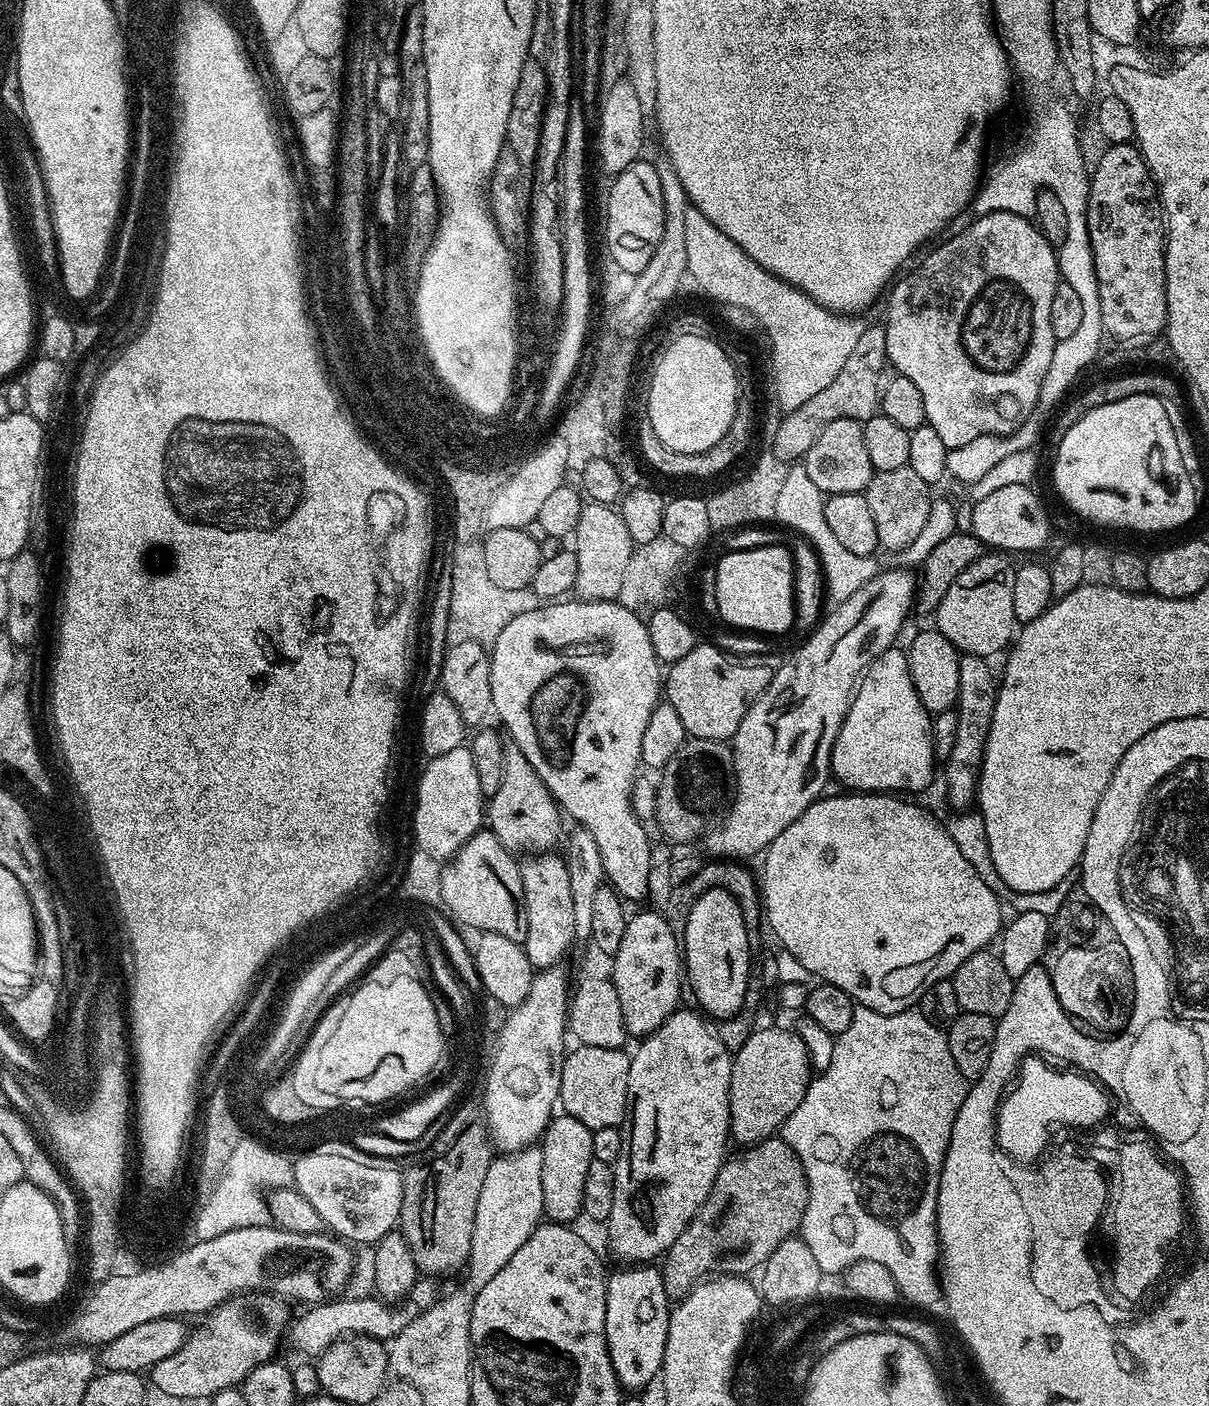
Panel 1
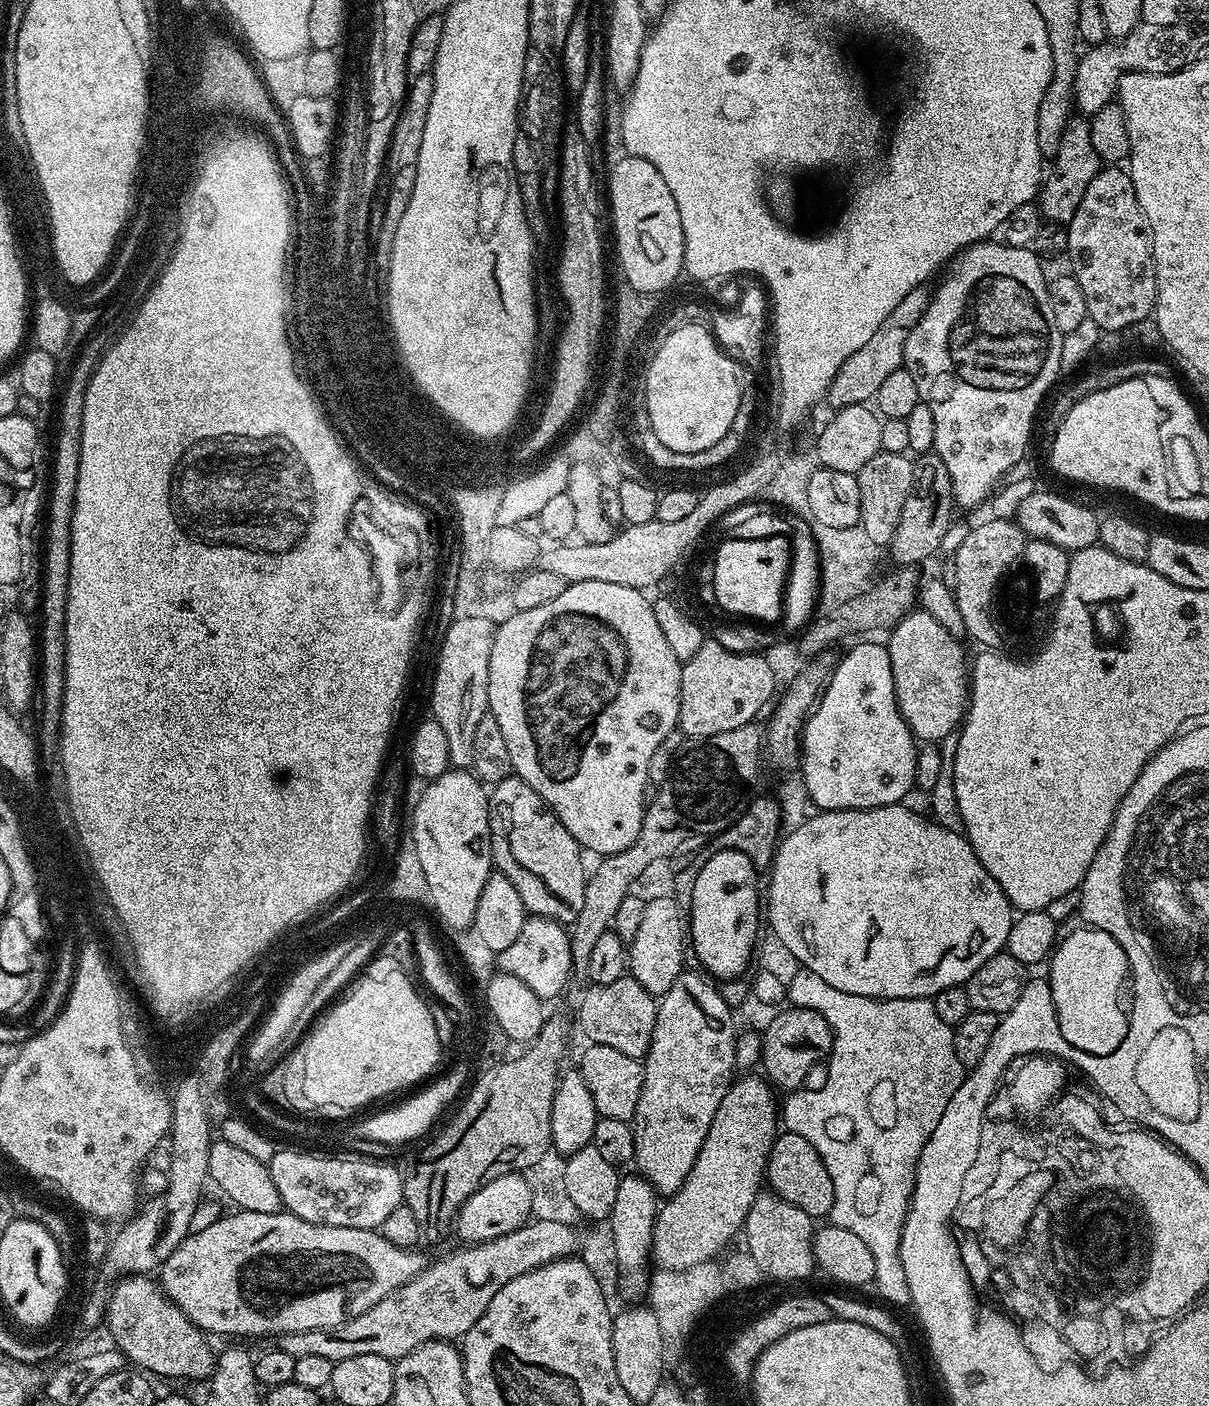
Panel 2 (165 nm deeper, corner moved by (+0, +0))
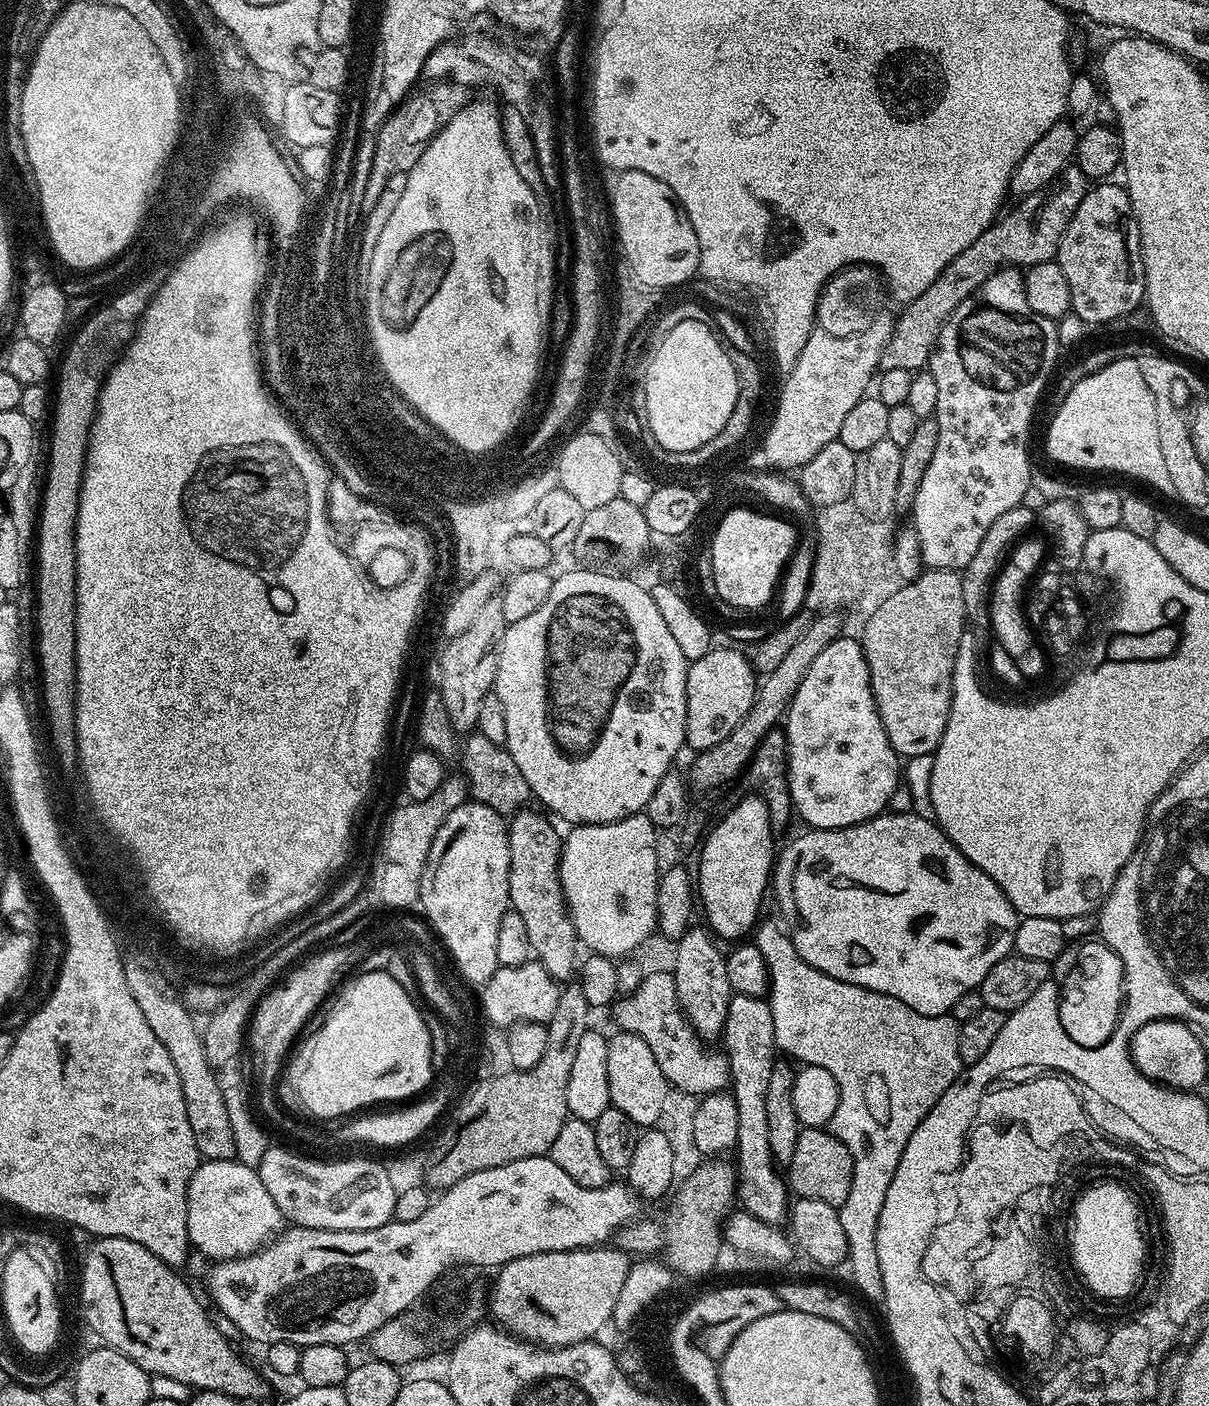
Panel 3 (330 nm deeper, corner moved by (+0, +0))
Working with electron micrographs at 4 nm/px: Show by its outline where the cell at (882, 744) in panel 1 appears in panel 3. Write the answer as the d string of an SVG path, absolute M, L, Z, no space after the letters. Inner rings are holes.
M837 635L830 646L814 658L810 670L806 670L806 678L802 678L802 686L798 686L788 706L787 724L788 789L795 815L801 816L809 829L861 824L881 815L891 805L888 803L896 787L902 784L902 760L896 755L894 746L890 746L890 738L886 738L886 730L874 702L864 646L859 639Z

